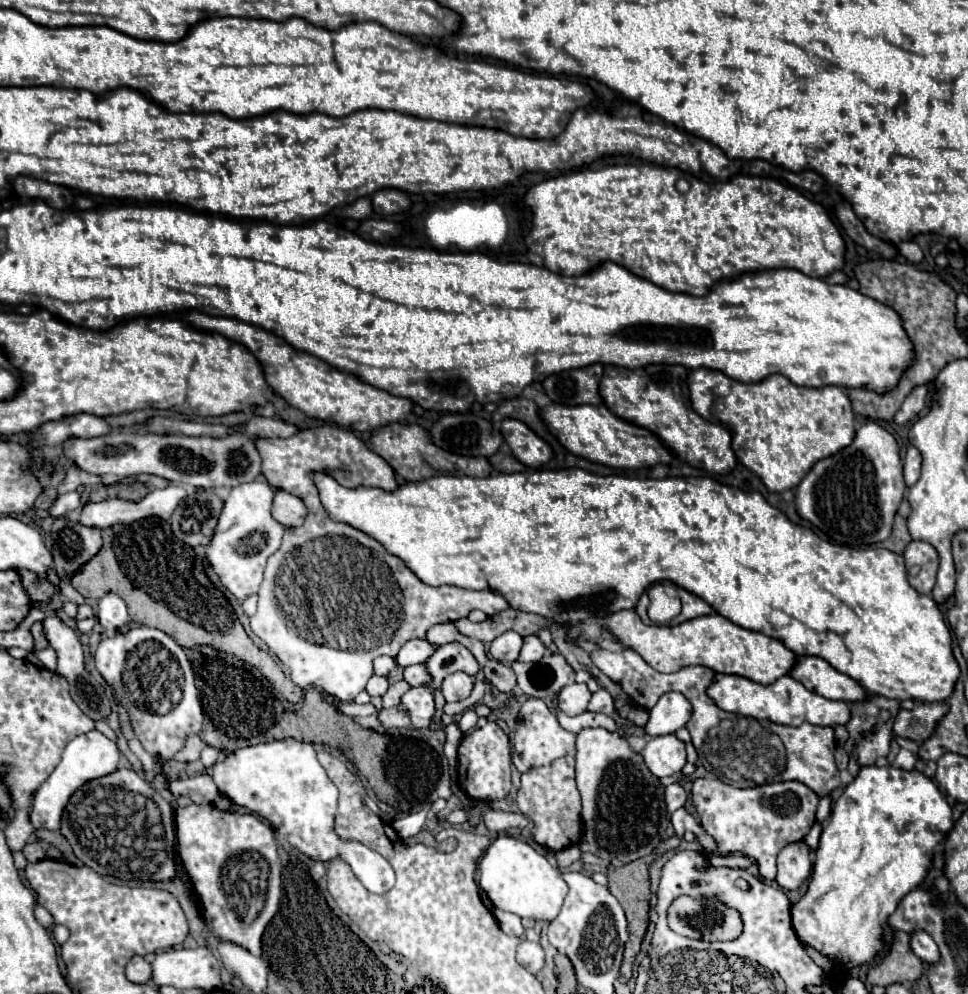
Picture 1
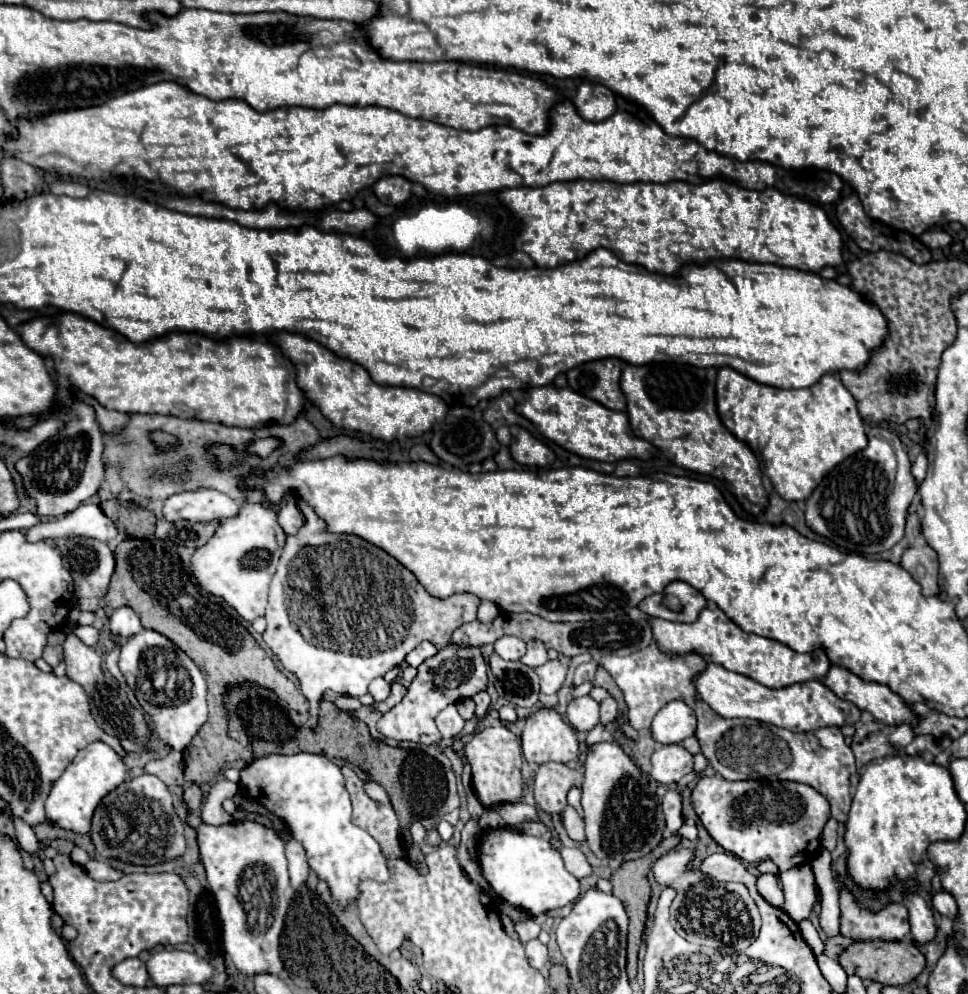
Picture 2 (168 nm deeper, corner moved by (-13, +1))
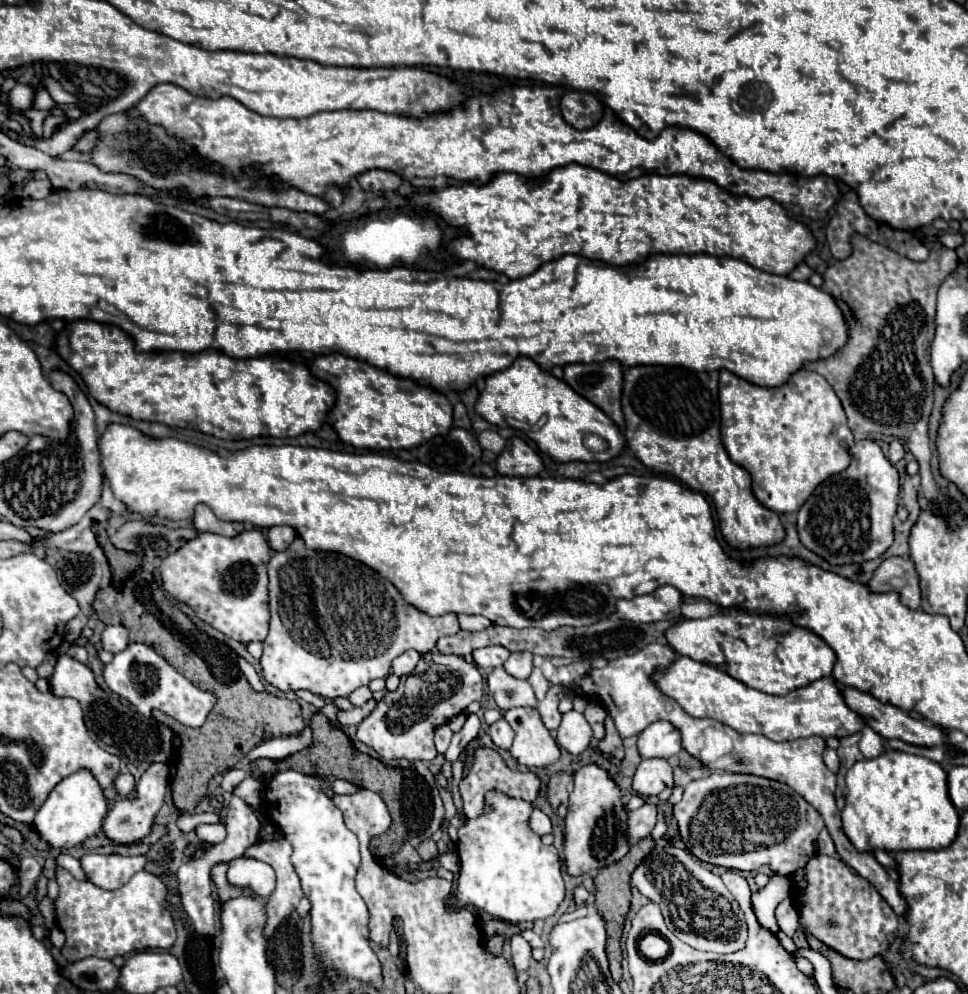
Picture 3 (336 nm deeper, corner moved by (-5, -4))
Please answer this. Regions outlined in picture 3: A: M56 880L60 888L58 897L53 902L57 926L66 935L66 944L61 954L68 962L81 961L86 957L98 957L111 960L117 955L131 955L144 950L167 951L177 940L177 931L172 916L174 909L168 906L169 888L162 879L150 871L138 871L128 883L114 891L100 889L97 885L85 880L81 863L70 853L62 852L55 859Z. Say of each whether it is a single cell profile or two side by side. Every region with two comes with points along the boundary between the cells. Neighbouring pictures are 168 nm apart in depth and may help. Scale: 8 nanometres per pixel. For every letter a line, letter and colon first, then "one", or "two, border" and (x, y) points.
A: two, border (57, 865), (59, 864), (78, 879), (84, 880)

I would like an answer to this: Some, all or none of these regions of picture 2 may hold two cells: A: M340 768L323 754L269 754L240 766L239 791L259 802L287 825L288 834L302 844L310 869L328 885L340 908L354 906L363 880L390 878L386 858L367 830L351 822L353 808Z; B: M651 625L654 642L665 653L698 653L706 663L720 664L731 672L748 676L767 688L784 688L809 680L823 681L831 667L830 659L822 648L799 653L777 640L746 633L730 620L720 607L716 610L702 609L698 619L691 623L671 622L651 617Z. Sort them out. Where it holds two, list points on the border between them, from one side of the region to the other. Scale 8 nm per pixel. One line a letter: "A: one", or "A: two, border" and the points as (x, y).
A: one
B: one

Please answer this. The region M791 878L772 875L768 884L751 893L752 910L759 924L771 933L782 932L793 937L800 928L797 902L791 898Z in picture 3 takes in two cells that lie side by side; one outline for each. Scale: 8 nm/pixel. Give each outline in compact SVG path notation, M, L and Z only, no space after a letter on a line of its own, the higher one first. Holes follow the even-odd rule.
M772 875L768 884L760 888L756 893L751 893L752 910L759 924L769 929L771 933L779 933L779 925L775 917L778 904L791 897L791 878L784 875Z
M787 897L787 899L778 904L778 908L775 910L775 917L779 929L789 935L790 938L800 928L797 902L791 897Z

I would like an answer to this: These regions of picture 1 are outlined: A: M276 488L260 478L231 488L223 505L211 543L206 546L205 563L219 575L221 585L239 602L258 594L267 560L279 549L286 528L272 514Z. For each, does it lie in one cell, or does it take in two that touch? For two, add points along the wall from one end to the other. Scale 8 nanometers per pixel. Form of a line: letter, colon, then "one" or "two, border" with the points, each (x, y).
A: one

